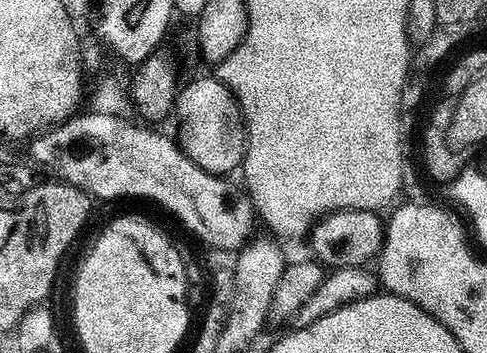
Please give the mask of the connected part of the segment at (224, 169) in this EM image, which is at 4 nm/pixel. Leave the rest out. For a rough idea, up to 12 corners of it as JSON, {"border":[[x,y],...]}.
{"border":[[221,80],[177,95],[177,142],[224,178],[242,169],[246,125]]}

